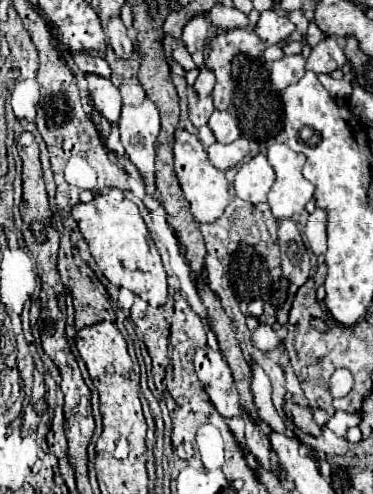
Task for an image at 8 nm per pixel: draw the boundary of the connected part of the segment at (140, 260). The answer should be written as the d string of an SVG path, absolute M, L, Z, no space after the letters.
M120 189L100 193L90 203L74 205L72 217L78 223L84 241L88 243L90 255L112 285L130 289L152 307L160 307L162 303L166 303L168 283L160 253L146 229L144 219L138 213L138 207L130 199L126 199Z

